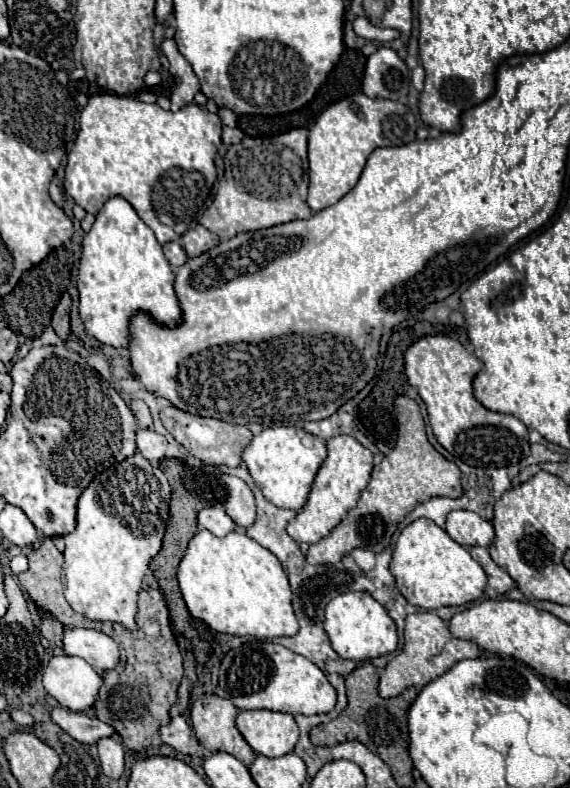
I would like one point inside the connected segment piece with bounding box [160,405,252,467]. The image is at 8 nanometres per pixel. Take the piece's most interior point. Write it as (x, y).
(215, 442)

